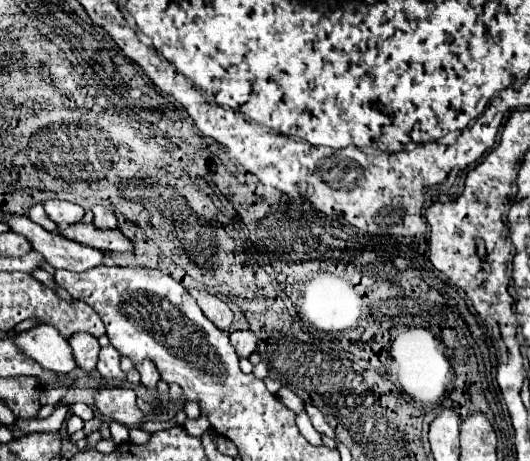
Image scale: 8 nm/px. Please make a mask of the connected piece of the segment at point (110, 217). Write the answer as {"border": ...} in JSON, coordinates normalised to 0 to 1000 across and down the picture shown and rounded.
{"border":[[[177,445],[174,449],[174,462],[177,462],[177,488],[181,492],[192,492],[192,497],[215,497],[223,484],[219,484],[219,466],[192,449],[192,445]]]}

